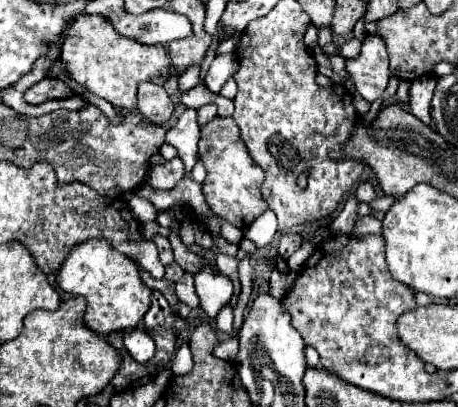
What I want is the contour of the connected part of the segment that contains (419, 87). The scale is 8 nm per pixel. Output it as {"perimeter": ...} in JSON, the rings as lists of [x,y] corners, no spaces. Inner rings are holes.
{"perimeter":[[[435,76],[417,78],[409,86],[407,106],[427,126],[433,126],[433,120],[429,120],[429,100],[433,98],[433,88],[435,88]]]}

